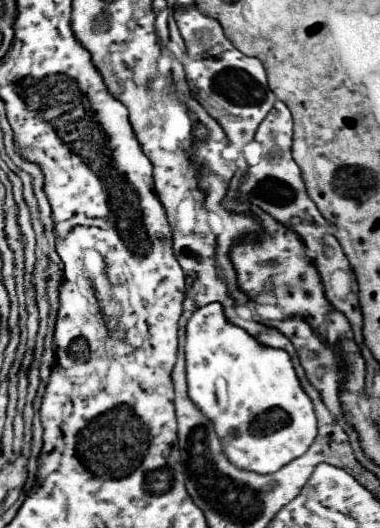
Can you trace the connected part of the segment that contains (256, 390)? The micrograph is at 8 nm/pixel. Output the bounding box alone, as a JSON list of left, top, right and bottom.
[187,303,317,474]

